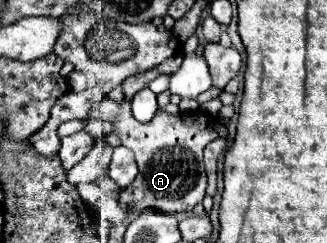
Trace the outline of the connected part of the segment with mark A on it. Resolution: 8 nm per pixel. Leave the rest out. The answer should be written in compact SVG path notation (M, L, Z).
M121 102L121 112L115 118L115 134L121 138L121 144L133 150L135 160L139 164L137 178L125 186L119 194L119 206L127 214L139 214L147 208L179 214L191 212L195 204L199 204L205 196L207 174L203 166L203 148L219 138L227 136L225 124L203 112L181 112L177 116L157 112L151 122L137 122L131 114L129 102Z

